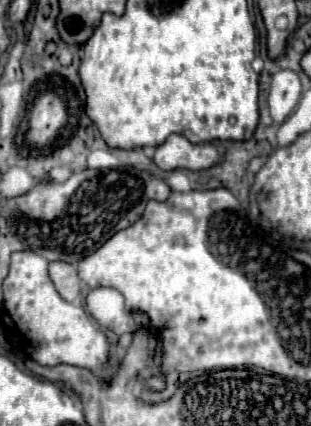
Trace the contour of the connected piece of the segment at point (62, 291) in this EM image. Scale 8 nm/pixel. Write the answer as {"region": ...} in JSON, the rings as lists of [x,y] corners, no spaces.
{"region":[[[52,262],[50,264],[50,278],[52,278],[58,294],[64,300],[74,302],[80,296],[80,278],[78,278],[78,272],[72,264]]]}

